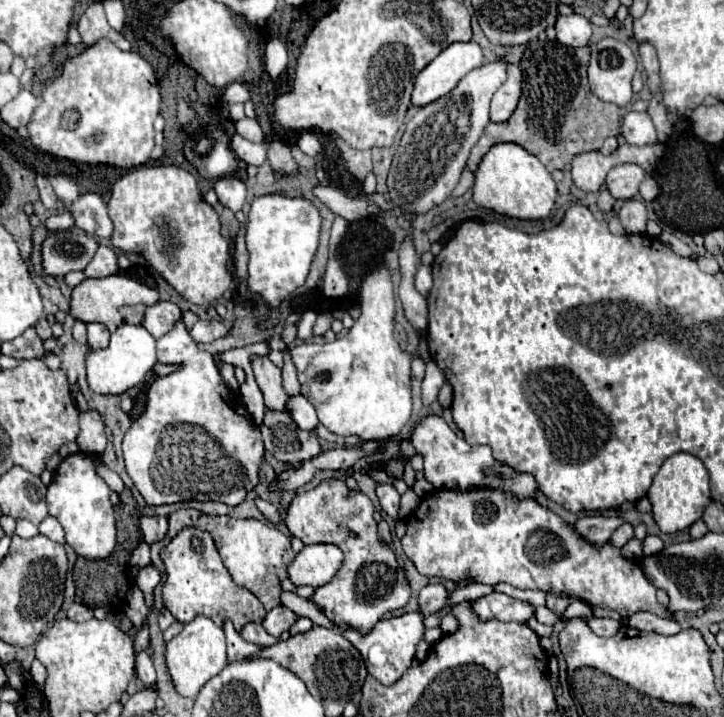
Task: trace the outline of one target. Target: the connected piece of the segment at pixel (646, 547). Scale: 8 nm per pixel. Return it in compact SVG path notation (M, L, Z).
M647 535L643 541L643 550L649 556L660 553L663 549L663 541L655 535Z

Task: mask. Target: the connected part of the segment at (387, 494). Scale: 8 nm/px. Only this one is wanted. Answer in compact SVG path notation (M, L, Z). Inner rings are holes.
M381 485L377 487L377 497L381 501L381 507L385 513L389 513L393 519L399 519L399 493L393 485Z

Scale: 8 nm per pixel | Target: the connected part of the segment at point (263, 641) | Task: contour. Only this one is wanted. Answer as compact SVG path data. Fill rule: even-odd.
M245 623L239 631L239 635L249 641L249 643L255 643L255 645L261 645L261 647L269 647L269 645L275 645L277 639L271 637L263 627L261 623Z

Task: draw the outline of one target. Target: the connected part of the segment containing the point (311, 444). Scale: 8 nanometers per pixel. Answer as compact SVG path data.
M267 409L261 433L265 449L279 461L303 463L321 453L317 435L299 429L285 411Z

